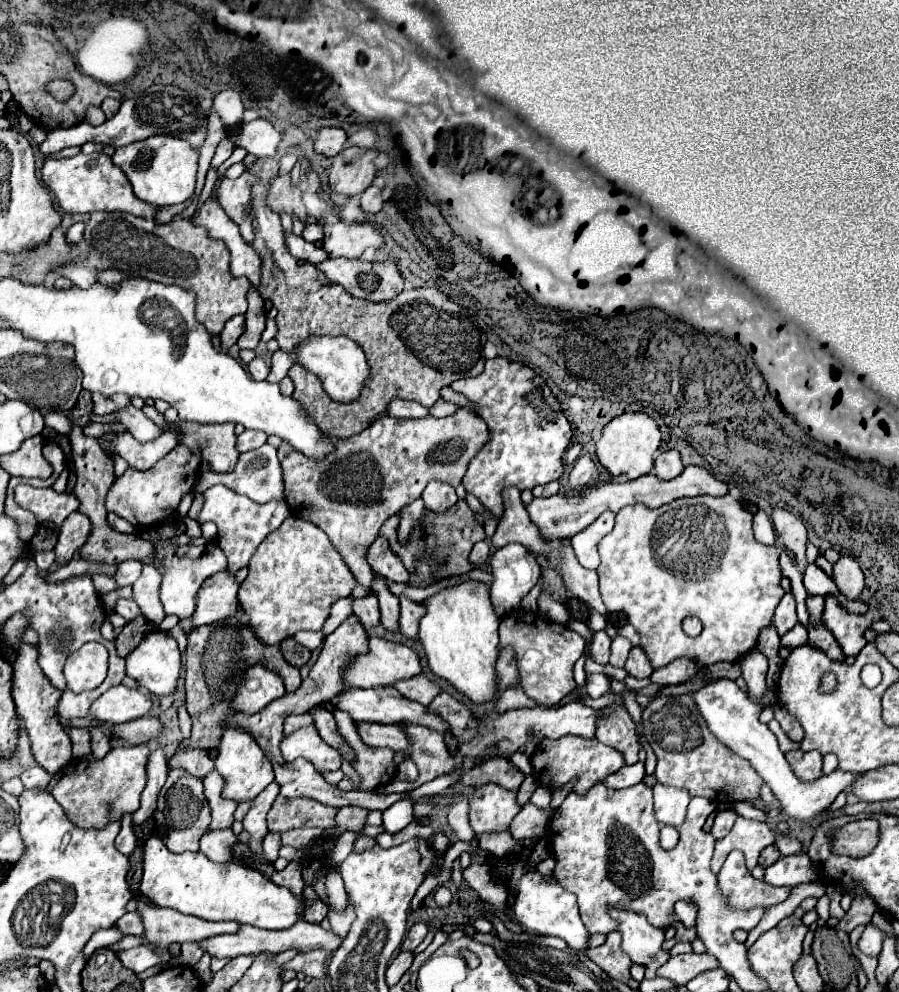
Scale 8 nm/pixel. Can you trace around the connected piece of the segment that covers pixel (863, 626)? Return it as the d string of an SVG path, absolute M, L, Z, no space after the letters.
M826 595L826 605L822 611L822 625L836 637L840 643L844 655L858 655L860 649L866 645L864 631L878 619L882 619L880 605L874 597L866 601L868 611L866 613L850 613L836 595Z

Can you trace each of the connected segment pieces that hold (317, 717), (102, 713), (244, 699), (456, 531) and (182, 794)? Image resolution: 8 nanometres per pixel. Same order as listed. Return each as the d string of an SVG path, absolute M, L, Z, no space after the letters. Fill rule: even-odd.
M312 707L308 713L314 717L314 725L316 725L318 733L324 737L324 741L326 741L328 745L332 745L332 747L340 749L340 751L344 753L344 757L346 757L346 759L352 763L354 753L352 753L352 749L350 749L350 747L344 743L344 739L338 735L334 715L332 715L330 711L322 709L322 707Z
M124 685L112 687L102 693L90 707L90 713L98 721L134 721L146 717L152 711L152 695L144 689L128 689Z
M256 665L244 675L242 687L232 701L232 709L254 715L260 713L260 709L264 709L272 701L284 697L284 693L286 691L282 679L276 673L270 673L266 667Z
M458 499L458 503L450 509L446 509L444 513L436 513L432 515L432 531L428 531L428 535L412 535L412 539L408 541L408 545L402 545L396 541L396 525L398 525L398 519L396 517L390 517L382 529L380 529L380 535L384 535L388 541L390 541L390 547L392 551L402 559L402 563L406 565L408 571L414 571L414 559L422 553L422 551L436 551L438 557L448 557L448 565L446 565L446 571L444 575L462 575L462 573L468 573L472 569L476 569L476 565L472 565L468 561L468 555L472 551L472 545L480 539L484 539L484 529L476 523L474 519L474 511L466 505L464 499ZM466 527L472 527L470 533L466 533L464 529Z
M184 775L166 791L166 811L172 821L174 829L166 829L166 847L172 853L184 853L184 851L198 851L200 837L208 831L210 821L210 809L208 799L204 797L204 785L198 777Z

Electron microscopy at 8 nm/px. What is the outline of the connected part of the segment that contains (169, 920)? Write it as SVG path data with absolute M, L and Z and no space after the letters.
M138 903L138 913L144 921L144 937L158 947L168 947L170 943L200 941L204 937L214 937L220 933L236 933L240 923L236 921L204 921L200 917L182 915L164 907L150 907Z

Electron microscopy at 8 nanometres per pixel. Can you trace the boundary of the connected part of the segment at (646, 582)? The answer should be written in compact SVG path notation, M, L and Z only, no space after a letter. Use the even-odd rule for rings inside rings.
M700 495L700 497L676 499L672 503L666 503L666 505L658 507L658 509L648 509L646 505L624 507L624 509L620 509L616 513L614 529L598 543L598 553L600 553L600 567L596 569L596 573L600 577L600 595L604 599L604 605L612 613L624 613L628 617L628 621L636 627L636 631L640 635L644 635L646 639L650 639L650 641L644 641L642 647L644 647L648 659L652 661L654 669L668 665L676 657L688 657L688 659L696 661L700 667L712 665L712 663L718 663L718 661L738 661L738 657L744 657L756 645L758 631L772 623L774 609L776 609L780 597L784 595L784 589L780 587L782 575L780 575L780 569L778 569L778 549L762 545L762 543L758 543L754 539L754 533L752 533L752 513L748 509L744 509L742 503L736 501L730 495L724 495L724 497ZM688 615L698 617L702 621L702 625L704 625L704 629L702 629L702 633L698 637L688 637L682 629L682 621Z

